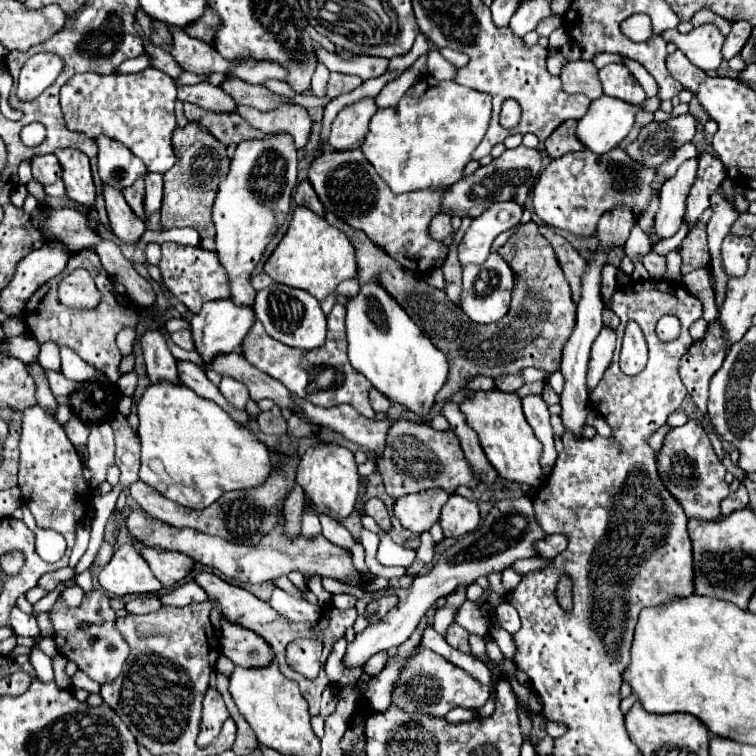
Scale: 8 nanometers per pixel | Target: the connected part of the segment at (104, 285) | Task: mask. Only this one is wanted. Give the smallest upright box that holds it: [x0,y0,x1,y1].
[24,250,138,384]

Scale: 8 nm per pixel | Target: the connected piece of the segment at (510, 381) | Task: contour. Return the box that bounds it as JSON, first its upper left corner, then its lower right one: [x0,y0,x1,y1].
[496,374,524,392]

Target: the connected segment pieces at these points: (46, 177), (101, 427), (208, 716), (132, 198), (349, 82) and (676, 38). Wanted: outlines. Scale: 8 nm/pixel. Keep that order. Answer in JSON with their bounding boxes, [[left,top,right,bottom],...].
[[32,154,62,184],[84,422,114,488],[198,686,230,748],[124,176,146,220],[326,72,364,98],[662,24,724,70]]

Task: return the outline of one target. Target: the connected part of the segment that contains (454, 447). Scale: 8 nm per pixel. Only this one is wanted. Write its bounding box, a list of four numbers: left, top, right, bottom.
[376,420,476,498]

